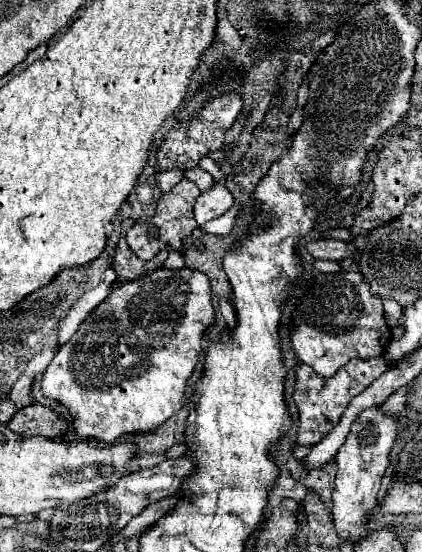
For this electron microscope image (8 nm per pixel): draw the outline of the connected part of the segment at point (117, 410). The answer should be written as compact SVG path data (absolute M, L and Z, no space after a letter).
M157 269L149 277L117 285L55 353L41 381L43 395L67 409L73 433L79 437L113 443L125 433L151 433L183 407L187 379L199 363L203 335L213 323L211 283L201 271Z

